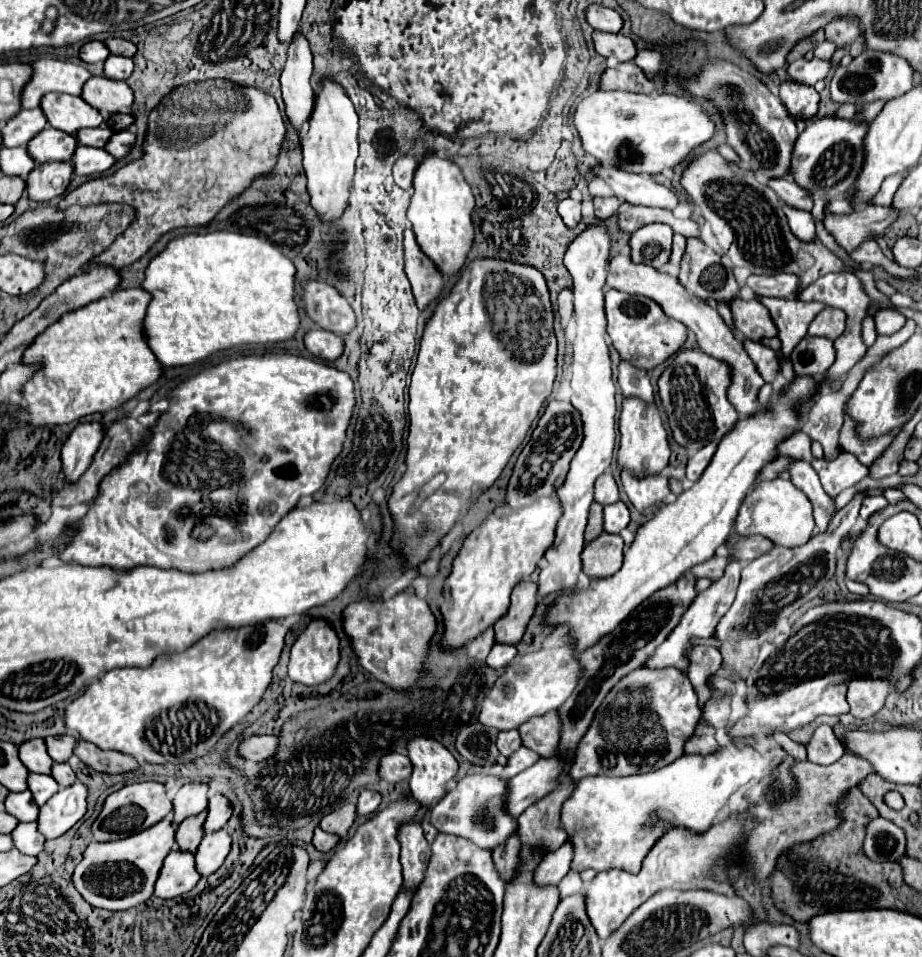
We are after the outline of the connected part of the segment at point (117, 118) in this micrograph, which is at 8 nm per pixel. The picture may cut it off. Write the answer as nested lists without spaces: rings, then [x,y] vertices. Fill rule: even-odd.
[[[112,115],[112,117],[106,121],[106,125],[108,125],[112,131],[128,129],[132,123],[134,123],[134,117],[132,117],[132,115]]]

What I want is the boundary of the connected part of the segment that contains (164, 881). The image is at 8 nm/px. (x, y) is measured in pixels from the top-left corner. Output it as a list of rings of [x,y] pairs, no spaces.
[[[174,847],[170,855],[164,859],[154,895],[162,899],[178,897],[182,893],[188,893],[198,883],[198,879],[200,879],[200,873],[196,869],[194,853]]]

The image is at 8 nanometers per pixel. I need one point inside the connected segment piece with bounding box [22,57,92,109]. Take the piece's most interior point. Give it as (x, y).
(50, 74)

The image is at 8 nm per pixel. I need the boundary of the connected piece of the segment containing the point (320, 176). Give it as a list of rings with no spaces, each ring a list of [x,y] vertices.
[[[324,81],[320,91],[316,93],[316,107],[310,115],[308,131],[302,139],[310,205],[322,223],[336,223],[348,207],[358,157],[356,133],[358,133],[358,115],[354,111],[352,101],[348,99],[348,95],[340,85]]]

